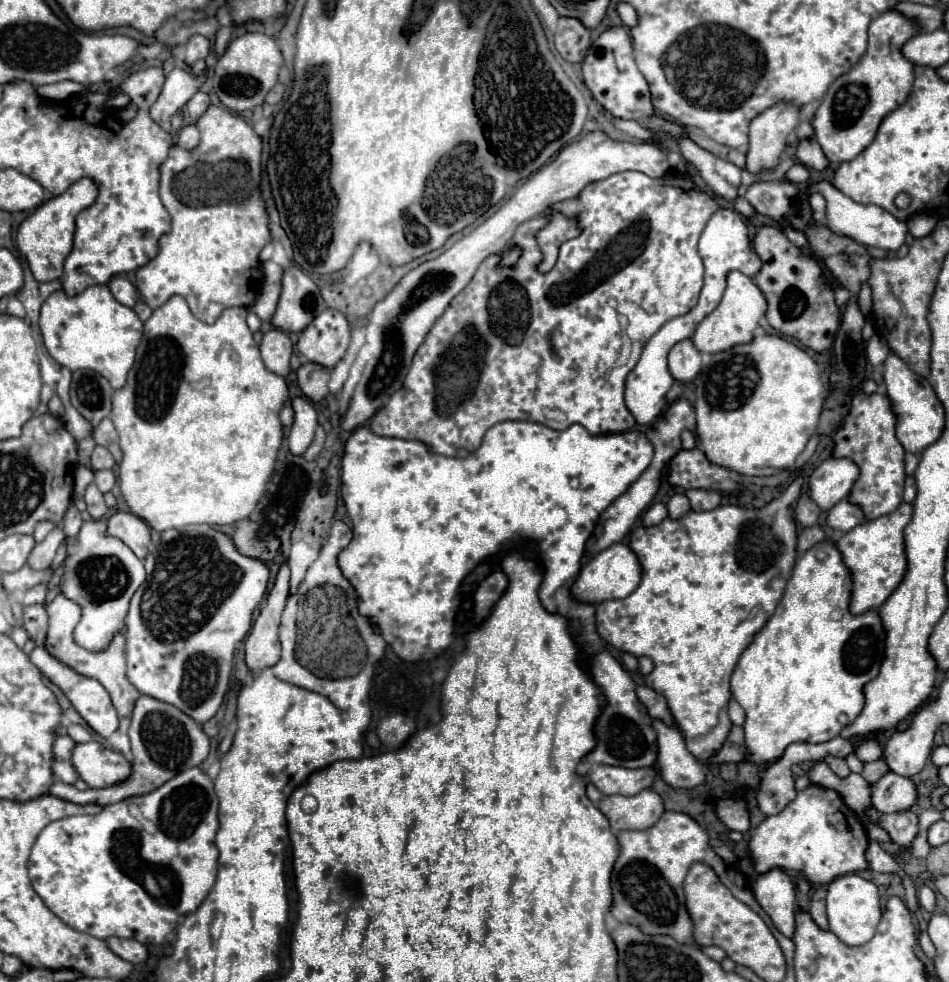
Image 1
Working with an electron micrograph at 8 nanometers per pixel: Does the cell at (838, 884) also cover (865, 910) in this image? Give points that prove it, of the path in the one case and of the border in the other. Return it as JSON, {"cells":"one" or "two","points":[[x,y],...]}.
{"cells":"one","points":[[861,912]]}

